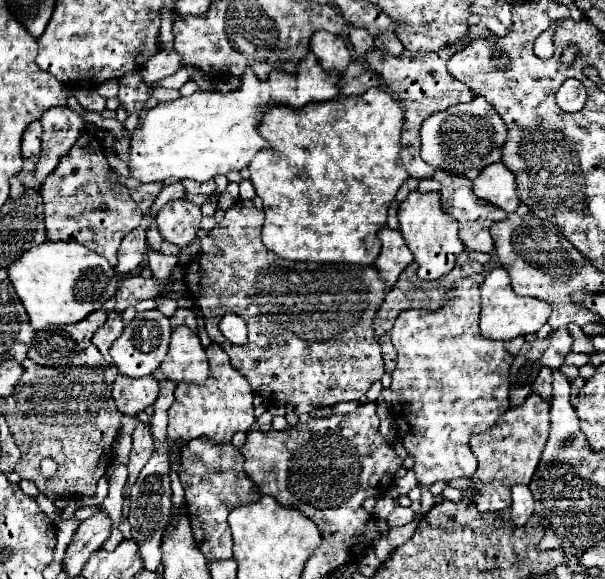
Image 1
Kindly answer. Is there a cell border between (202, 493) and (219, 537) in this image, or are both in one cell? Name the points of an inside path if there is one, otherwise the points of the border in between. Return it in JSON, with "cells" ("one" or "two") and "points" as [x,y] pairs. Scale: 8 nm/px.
{"cells":"one","points":[[211,516]]}

